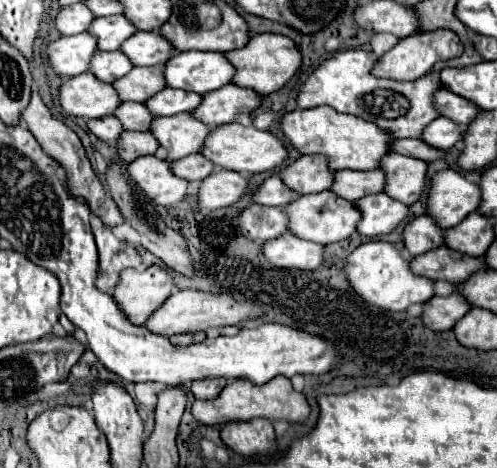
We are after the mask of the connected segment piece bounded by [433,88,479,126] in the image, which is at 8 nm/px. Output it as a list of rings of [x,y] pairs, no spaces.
[[[439,88],[433,94],[433,104],[437,106],[437,112],[441,116],[453,120],[459,126],[467,126],[473,120],[473,114],[479,112],[475,104],[469,104],[469,100],[457,96],[449,90],[443,90],[443,88]]]

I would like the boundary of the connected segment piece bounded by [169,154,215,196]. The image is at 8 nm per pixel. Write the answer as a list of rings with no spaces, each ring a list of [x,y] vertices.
[[[189,154],[189,156],[179,158],[175,162],[169,162],[169,164],[171,164],[171,170],[175,170],[175,174],[179,178],[189,180],[188,193],[191,196],[197,194],[201,178],[209,176],[215,170],[215,166],[207,158],[201,158],[201,154]]]

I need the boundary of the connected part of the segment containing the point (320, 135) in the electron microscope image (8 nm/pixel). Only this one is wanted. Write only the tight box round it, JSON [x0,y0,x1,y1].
[279,106,393,170]

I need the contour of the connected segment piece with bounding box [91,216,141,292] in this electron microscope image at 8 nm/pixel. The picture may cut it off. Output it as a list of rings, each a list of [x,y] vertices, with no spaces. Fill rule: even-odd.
[[[93,218],[93,236],[99,250],[99,272],[97,272],[97,288],[103,292],[111,292],[119,280],[119,274],[125,268],[137,268],[141,264],[141,256],[127,242],[121,242],[113,236],[111,228]]]

